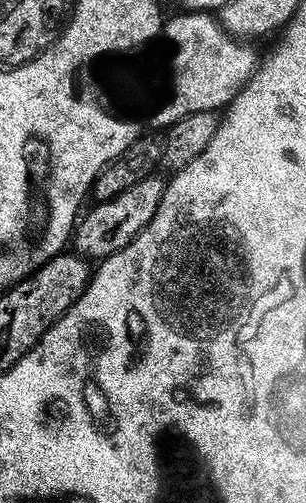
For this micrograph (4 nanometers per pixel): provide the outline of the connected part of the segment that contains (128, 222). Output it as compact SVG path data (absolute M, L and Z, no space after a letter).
M163 177L143 178L138 180L138 184L134 184L134 188L126 188L126 192L118 192L118 196L105 202L96 202L92 207L89 205L72 232L70 242L75 253L89 260L103 260L126 248L126 244L130 244L134 236L138 236L138 232L142 232L146 224L150 224L164 195L165 185Z

